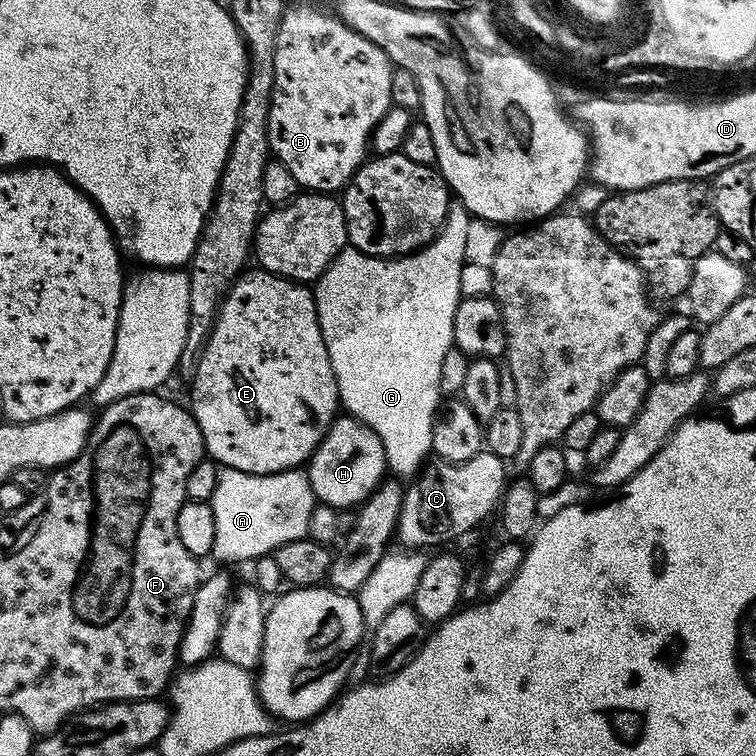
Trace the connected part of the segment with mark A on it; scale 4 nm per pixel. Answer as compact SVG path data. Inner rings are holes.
M233 468L219 473L210 501L214 510L215 538L211 557L220 562L249 562L271 555L277 547L307 537L311 514L316 505L312 483L303 469L276 472L273 475L250 475Z

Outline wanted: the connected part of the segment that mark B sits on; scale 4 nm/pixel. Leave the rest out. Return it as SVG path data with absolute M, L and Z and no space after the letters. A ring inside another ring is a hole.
M296 4L284 13L274 50L268 147L271 155L298 178L301 189L336 194L352 181L352 175L369 159L372 131L392 107L390 74L394 65L384 51L374 46L374 42L358 34L339 16L328 12Z

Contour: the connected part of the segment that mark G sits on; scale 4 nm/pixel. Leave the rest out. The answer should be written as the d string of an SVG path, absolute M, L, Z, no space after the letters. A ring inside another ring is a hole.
M459 202L449 203L443 228L425 248L419 248L417 252L410 252L406 256L385 258L383 256L367 256L365 252L360 252L358 249L349 246L338 254L338 258L334 258L332 265L322 273L320 279L315 281L314 284L318 322L322 330L322 338L326 342L326 350L330 354L330 366L334 370L334 378L340 391L343 411L347 415L355 416L357 420L361 420L363 424L370 426L370 430L374 430L374 434L378 434L388 459L388 472L396 478L415 477L421 471L425 461L429 459L429 457L427 458L428 452L430 456L434 448L434 429L438 424L438 409L442 404L438 374L442 374L442 358L446 358L446 354L454 346L452 343L454 310L462 299L460 283L463 282L464 270L466 271L466 238L472 220L473 217L465 210L463 204Z

